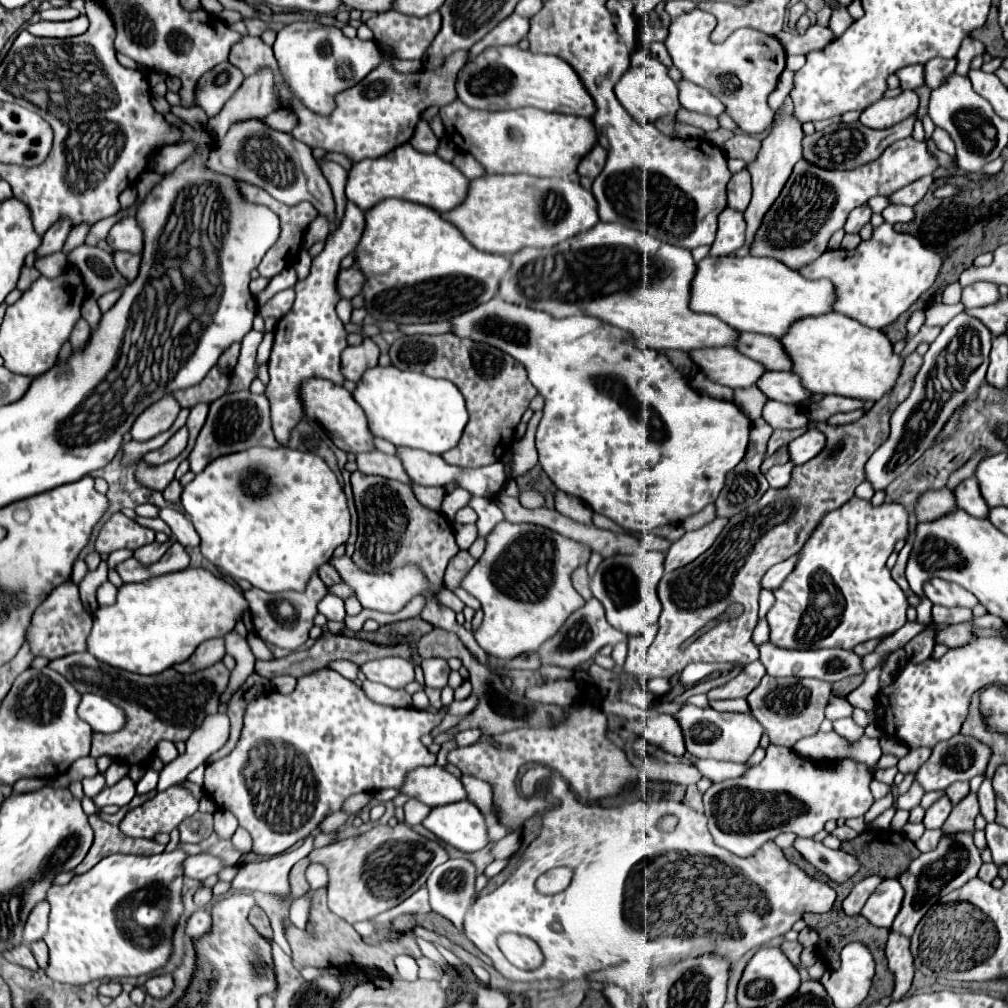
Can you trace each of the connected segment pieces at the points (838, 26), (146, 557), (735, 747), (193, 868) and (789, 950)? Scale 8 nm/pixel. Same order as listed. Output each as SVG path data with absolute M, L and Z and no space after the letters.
M839 6L839 10L833 10L833 16L831 16L831 22L829 22L829 28L835 32L835 36L841 36L849 24L851 24L851 16L847 14L847 8L845 6Z
M171 538L169 542L165 542L165 544L153 542L153 544L141 546L141 548L137 548L137 550L135 550L135 558L137 558L143 566L151 566L151 564L155 564L155 560L157 560L157 558L161 558L161 556L163 556L163 552L165 552L165 550L169 550L169 546L171 546L171 544L173 544L173 538Z
M687 702L673 716L677 716L681 724L687 752L697 758L745 762L755 752L763 736L761 724L751 714L743 714L743 712L717 712L713 708L699 708Z
M195 854L195 856L187 856L181 862L181 868L183 868L185 876L195 878L195 880L205 880L211 874L219 874L219 870L225 866L221 864L219 858L215 858L211 854Z
M783 942L781 944L781 950L785 952L785 956L789 958L789 962L795 966L795 968L799 968L801 966L801 960L799 960L799 956L801 956L801 950L803 950L803 946L799 944L799 942Z

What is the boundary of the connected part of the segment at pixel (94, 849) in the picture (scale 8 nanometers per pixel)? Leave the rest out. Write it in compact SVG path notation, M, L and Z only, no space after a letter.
M97 814L89 816L89 824L95 832L93 846L89 848L85 860L75 868L75 874L83 874L89 868L93 868L99 860L111 854L161 854L165 846L157 844L155 840L145 840L145 838L129 838L125 836L117 826L111 826L103 822Z

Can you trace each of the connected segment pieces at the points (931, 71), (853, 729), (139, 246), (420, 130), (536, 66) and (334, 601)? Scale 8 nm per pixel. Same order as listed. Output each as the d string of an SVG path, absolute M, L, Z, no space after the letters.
M933 58L925 64L925 86L929 88L937 88L945 76L955 72L955 64L957 60L945 60L945 58Z
M853 718L835 720L833 726L835 726L837 734L841 734L841 736L847 738L847 740L857 740L857 738L861 738L861 734L863 734L863 730L865 730L865 728L861 728L861 726L857 726L857 724L853 722Z
M125 216L113 224L107 236L107 244L113 252L129 252L139 254L143 250L143 232L137 226L135 218Z
M421 120L421 122L417 124L417 128L415 128L415 134L413 134L413 138L409 140L409 144L411 144L415 150L421 150L421 152L435 152L437 146L439 146L439 140L437 140L437 136L433 134L431 126L429 126L425 120Z
M499 46L487 48L485 52L473 56L459 76L457 90L461 100L479 110L509 110L533 106L547 112L575 114L591 118L595 112L593 98L585 90L577 72L561 58L547 54L533 54L531 50L521 50L519 46Z
M327 594L321 602L319 602L319 612L323 616L327 616L327 620L337 620L341 622L345 618L345 608L343 608L343 600L335 594Z

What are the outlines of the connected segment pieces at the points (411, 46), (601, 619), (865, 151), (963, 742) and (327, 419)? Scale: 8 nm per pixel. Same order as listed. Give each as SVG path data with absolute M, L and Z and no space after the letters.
M393 10L377 14L365 24L373 30L375 40L393 46L399 58L421 60L441 28L441 14L433 12L433 16L417 18Z
M591 598L583 608L579 608L577 612L573 612L573 616L569 616L569 620L559 628L557 636L551 636L545 644L541 644L541 648L537 650L537 656L543 666L577 668L579 664L589 662L597 654L597 650L603 648L605 644L615 646L621 640L625 640L625 636L609 626L609 622L605 620L605 610L601 602Z
M915 116L887 128L887 130L871 130L863 126L861 122L853 124L833 124L827 126L821 132L815 132L811 136L803 138L803 158L809 160L811 164L817 164L819 168L829 168L829 170L849 170L849 168L859 168L863 164L869 164L881 156L881 152L891 146L897 140L903 140L911 136L913 132L913 122Z
M957 734L949 740L943 740L939 744L933 746L933 752L929 756L929 760L917 770L915 774L915 782L925 790L925 792L933 792L933 790L945 790L949 784L959 782L959 780L971 780L977 774L985 774L987 762L989 762L991 754L989 748L981 742L977 742L971 736L963 736Z
M315 378L315 380L307 380L305 386L301 386L301 404L305 408L305 416L317 420L327 436L333 440L333 444L349 454L359 454L359 452L367 452L369 448L373 448L373 440L371 440L371 430L367 426L367 418L365 414L361 414L359 404L353 400L351 392L347 392L343 386Z

